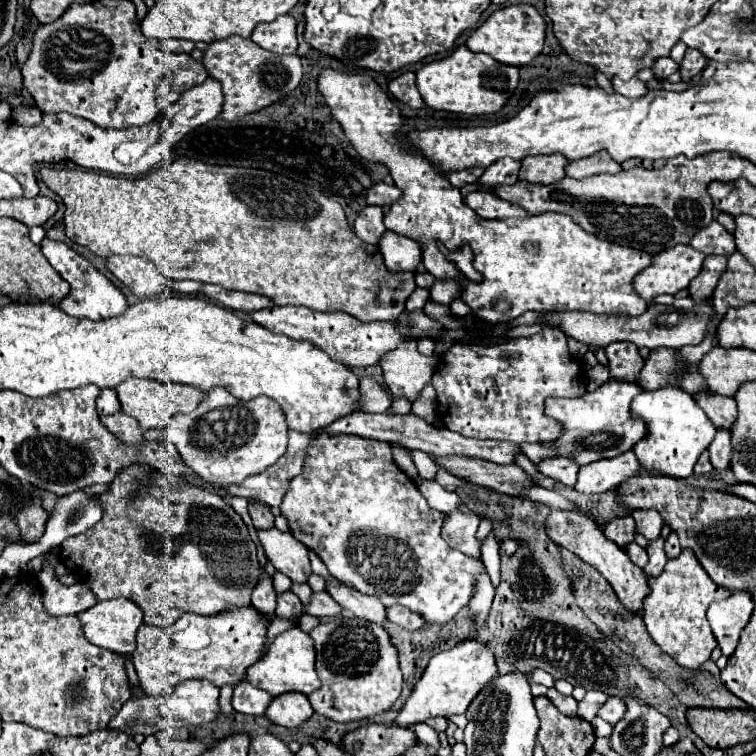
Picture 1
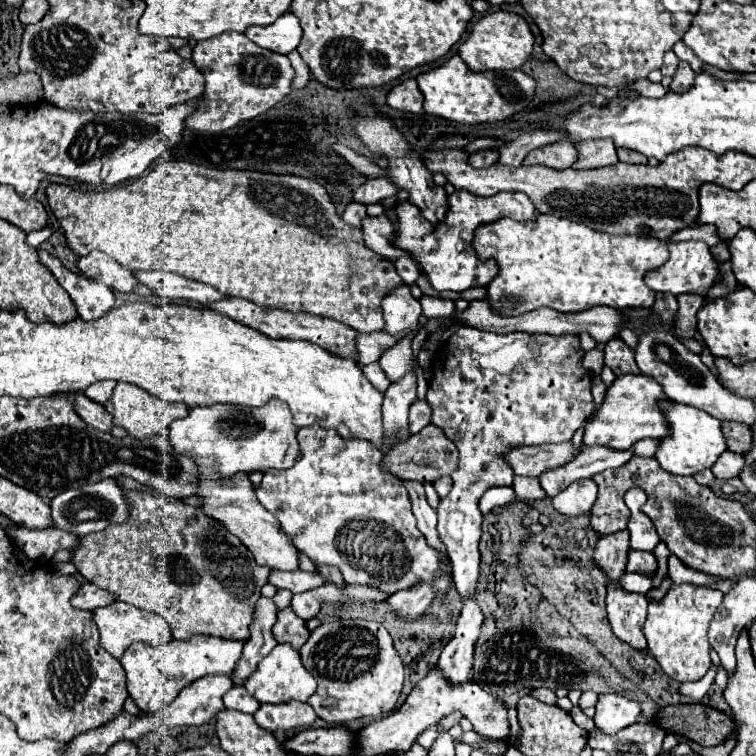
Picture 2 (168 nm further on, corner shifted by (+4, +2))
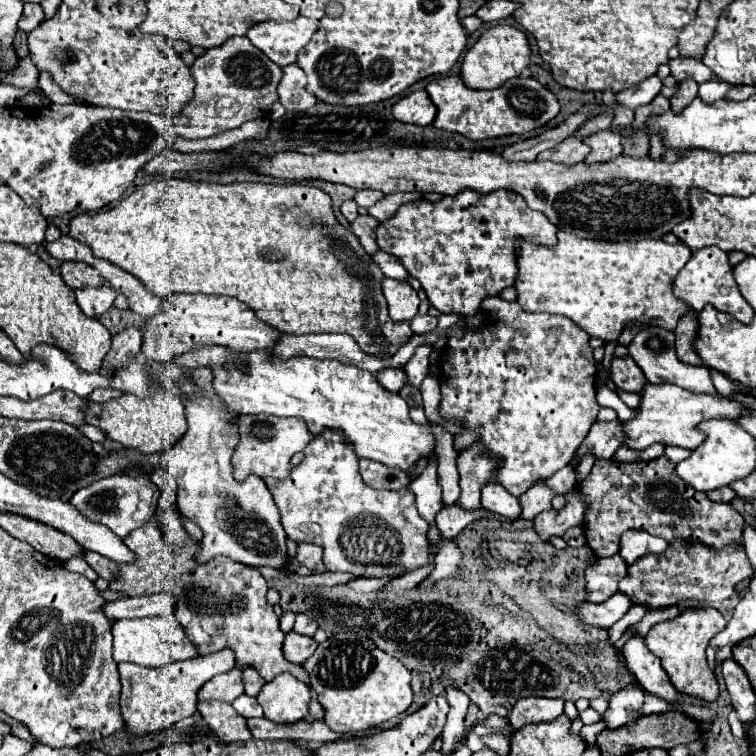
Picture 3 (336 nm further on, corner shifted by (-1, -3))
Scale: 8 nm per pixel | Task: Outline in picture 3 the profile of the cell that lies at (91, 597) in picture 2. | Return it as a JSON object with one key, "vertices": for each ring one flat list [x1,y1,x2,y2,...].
{"vertices":[[169,592,123,598,123,600,115,600,115,602,107,602,103,606,103,612,113,620,165,616,165,614,173,614,173,610,175,610,175,598]]}

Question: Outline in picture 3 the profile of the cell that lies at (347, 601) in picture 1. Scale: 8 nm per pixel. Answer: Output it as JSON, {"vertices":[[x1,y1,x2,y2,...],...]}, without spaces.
{"vertices":[[305,542,297,544,297,554,295,554,297,562,303,564,303,566,307,566,309,570,313,570,315,574,325,572,321,556,323,556,323,550,317,544,305,544]]}

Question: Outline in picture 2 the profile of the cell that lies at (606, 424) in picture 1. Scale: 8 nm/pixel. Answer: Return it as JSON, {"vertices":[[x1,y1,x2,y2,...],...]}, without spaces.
{"vertices":[[620,375,608,387,600,407,592,411,584,427,584,445,604,445,610,449,630,449,638,439,660,439,668,435,668,425,656,409,656,401,666,399,662,387,646,375]]}

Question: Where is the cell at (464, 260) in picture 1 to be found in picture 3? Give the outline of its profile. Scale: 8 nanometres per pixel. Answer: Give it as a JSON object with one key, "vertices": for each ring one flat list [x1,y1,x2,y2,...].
{"vertices":[[463,190,457,196,443,196,437,202,407,202,389,220,375,228,375,236,379,248,395,256,405,266,405,270,421,282,431,306,435,306,441,314,461,316,477,314,481,302,487,296,499,296,503,288,513,286,517,278,517,238,541,246,557,244,557,228,545,218,545,214,531,210,527,202,511,190,495,190,493,194]]}

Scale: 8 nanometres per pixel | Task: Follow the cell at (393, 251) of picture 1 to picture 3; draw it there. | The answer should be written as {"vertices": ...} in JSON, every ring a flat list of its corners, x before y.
{"vertices":[[357,216,355,222,349,224,353,234,359,238,359,242,361,242,361,246,367,254,375,254,377,248,379,248,377,242,375,242,375,226,377,224,379,222,373,216]]}

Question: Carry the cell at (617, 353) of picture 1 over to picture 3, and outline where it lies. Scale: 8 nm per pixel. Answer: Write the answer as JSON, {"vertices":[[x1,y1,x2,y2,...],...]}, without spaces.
{"vertices":[[631,356,613,358,611,380,619,390,625,390,625,392,641,392,641,386,647,384,645,374,641,374,641,368,633,362]]}

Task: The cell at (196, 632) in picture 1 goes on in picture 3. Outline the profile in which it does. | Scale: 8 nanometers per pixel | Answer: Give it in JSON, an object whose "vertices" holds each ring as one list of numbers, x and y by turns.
{"vertices":[[227,648,215,654,197,656,193,660,173,662,161,668,145,668,139,664,119,664,121,674,121,716,125,720,125,730,135,736,155,734,169,730,179,720,193,716,197,712,197,690,221,672,235,668,235,654]]}

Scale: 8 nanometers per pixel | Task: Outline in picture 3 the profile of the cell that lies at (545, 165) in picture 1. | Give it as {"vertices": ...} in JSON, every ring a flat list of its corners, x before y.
{"vertices":[[565,138,557,148,545,150,537,156,537,160,551,160,551,162,561,162,561,164,579,164,585,160,589,154,589,146,585,146,583,140,579,138]]}

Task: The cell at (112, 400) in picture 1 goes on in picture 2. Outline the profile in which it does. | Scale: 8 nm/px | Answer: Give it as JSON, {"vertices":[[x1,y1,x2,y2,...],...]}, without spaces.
{"vertices":[[98,381,98,383,90,385,84,393,86,393,86,397,90,397,92,401,104,405,104,403,108,401,108,397,112,397,114,385,116,385,116,381]]}

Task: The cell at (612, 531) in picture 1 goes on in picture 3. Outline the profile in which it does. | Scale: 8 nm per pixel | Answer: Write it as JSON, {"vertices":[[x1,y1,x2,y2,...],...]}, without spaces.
{"vertices":[[619,554,611,558,599,558,595,566,585,570,585,600,601,604,617,592,619,580,627,574,627,564]]}

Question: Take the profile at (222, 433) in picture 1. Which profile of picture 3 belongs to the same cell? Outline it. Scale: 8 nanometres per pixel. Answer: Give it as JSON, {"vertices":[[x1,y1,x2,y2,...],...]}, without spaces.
{"vertices":[[269,414,257,416,241,416,239,422,239,444,233,456,233,476,235,480,245,480,247,476,273,476,273,478,287,478,291,472,291,458,293,454,301,452,313,438,305,428,301,418,277,418]]}

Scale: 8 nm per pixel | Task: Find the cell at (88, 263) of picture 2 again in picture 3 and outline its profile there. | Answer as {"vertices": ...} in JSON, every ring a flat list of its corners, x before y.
{"vertices":[[63,262,59,272,61,272,63,282,73,290,77,290,77,288,95,288,95,286,105,284,105,280,99,276,99,272,91,266,85,266,83,262]]}

